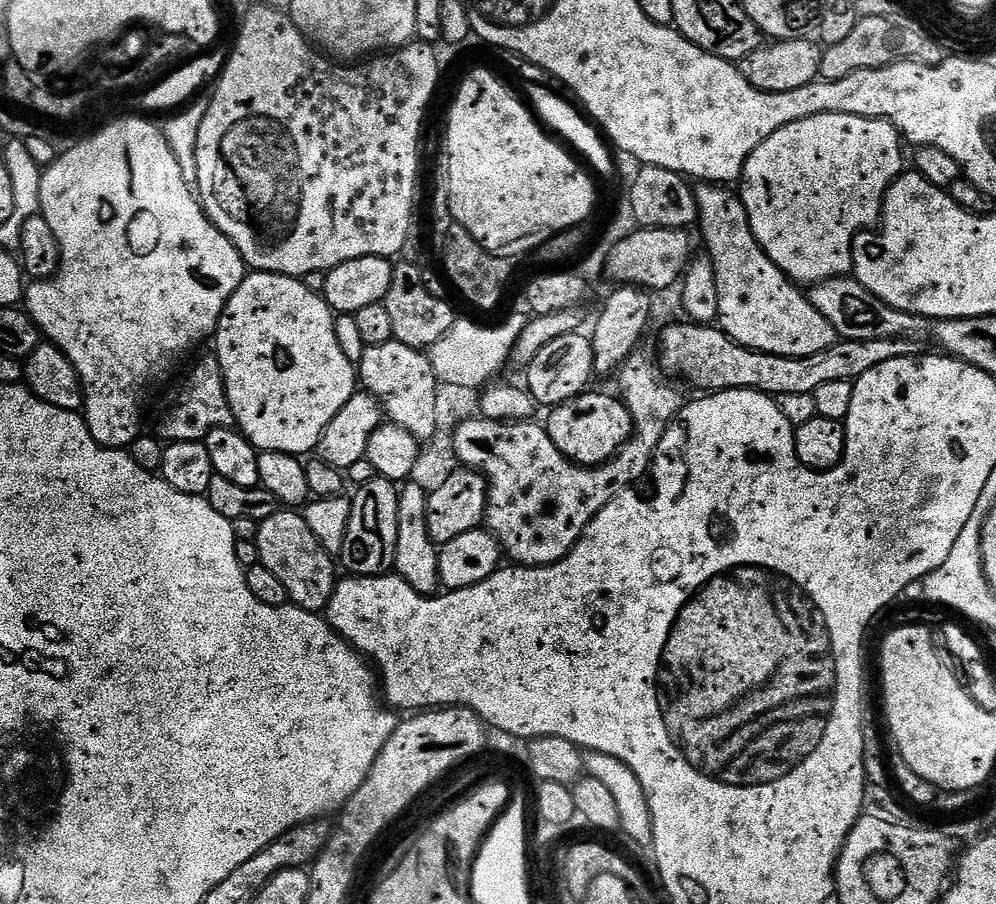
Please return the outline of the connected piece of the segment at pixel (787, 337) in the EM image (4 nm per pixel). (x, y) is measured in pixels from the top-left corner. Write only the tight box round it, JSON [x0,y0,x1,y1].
[695,182,838,358]

